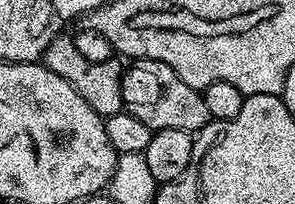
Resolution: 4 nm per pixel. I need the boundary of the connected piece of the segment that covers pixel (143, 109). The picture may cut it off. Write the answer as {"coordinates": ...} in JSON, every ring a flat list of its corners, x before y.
{"coordinates":[[162,59,133,60,122,73,122,106,132,117,140,117,154,132,160,129,184,129,197,133,211,122,208,105,195,84,181,79]]}

